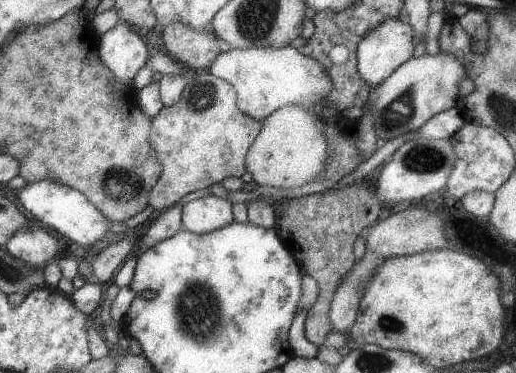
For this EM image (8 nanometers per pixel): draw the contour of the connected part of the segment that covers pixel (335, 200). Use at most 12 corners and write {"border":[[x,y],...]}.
{"border":[[361,183],[289,199],[274,229],[318,283],[304,336],[317,347],[379,201]]}

